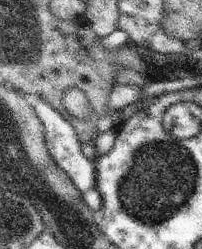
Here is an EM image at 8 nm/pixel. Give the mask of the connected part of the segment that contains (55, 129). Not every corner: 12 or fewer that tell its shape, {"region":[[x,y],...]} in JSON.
{"region":[[23,94],[43,122],[47,150],[80,194],[96,188],[94,161],[51,104]]}

